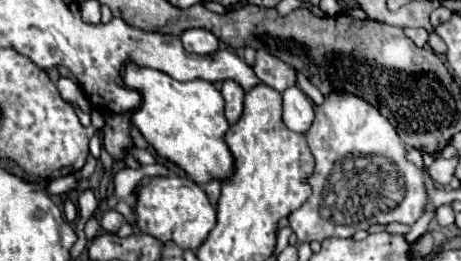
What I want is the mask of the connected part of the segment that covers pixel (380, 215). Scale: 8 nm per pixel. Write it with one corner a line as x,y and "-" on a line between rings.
327,94
325,96
325,102
315,106
315,120
311,124
311,128
307,130
307,146
315,158
315,168
313,168
313,174
305,180
309,186
311,186
311,196
307,198
307,202
293,210
289,214
289,226
291,230
297,234
297,240
307,240
307,242
323,242
325,238
329,236
339,236
339,238
351,238
357,230
367,230
369,226
373,224
389,224
389,222
403,222
403,224
415,224
421,214
425,212
425,206
427,206
427,190
425,190
425,174
423,170
419,170
413,162
407,160
407,146
401,142
397,130
393,130
391,122
375,108
375,106
369,106
369,102
365,102
363,98
357,98
355,94

